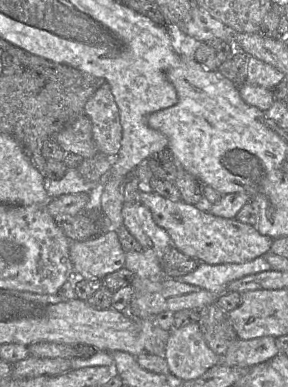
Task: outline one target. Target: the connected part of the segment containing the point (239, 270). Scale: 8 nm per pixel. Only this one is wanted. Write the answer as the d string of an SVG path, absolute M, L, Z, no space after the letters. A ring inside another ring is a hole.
M259 256L245 263L226 263L210 265L200 262L197 268L176 280L198 286L216 295L227 291L227 285L245 276L272 270L265 256Z

